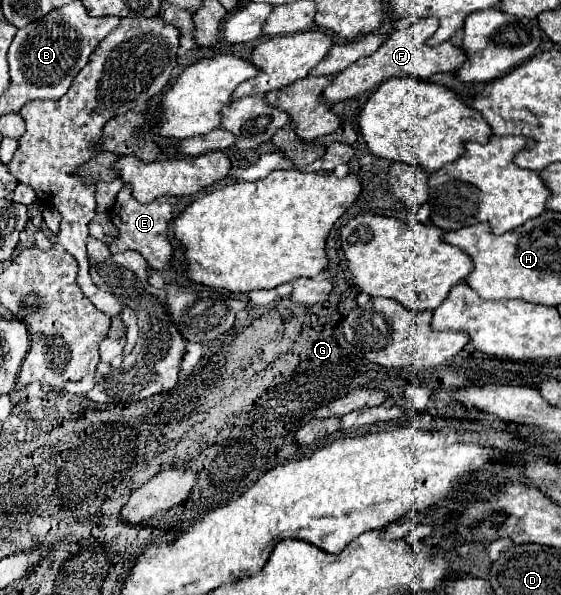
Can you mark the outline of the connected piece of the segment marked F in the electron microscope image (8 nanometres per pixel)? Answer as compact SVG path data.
M427 17L427 19L415 21L413 25L409 25L405 29L393 31L387 37L387 41L379 47L379 51L375 51L369 57L363 57L363 59L355 61L345 71L341 71L341 73L335 75L333 83L323 91L325 101L337 103L337 101L353 99L353 97L357 97L361 93L367 93L369 89L375 89L377 85L381 85L383 81L387 81L391 77L429 79L435 73L457 71L465 63L465 51L461 49L461 45L457 41L445 41L445 43L435 45L435 47L427 45L429 37L437 31L437 25L439 25L437 17Z

